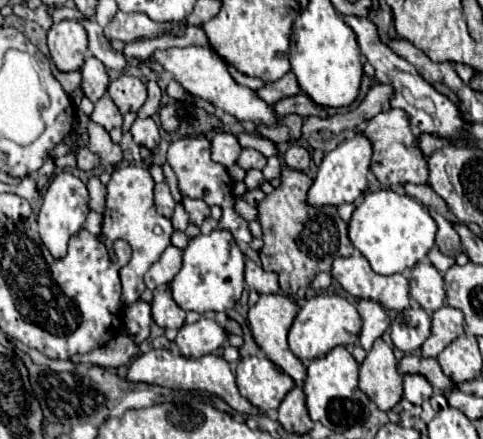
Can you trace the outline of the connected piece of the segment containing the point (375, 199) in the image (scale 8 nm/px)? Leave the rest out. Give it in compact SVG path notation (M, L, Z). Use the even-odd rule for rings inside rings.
M378 190L364 194L364 200L352 214L348 234L354 248L364 254L372 270L388 276L414 268L414 264L430 252L436 240L436 222L418 200L392 190Z

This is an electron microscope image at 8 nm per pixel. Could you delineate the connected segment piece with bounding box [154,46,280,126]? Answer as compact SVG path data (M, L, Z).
M204 46L166 48L166 50L156 50L154 56L156 56L158 62L162 62L164 70L170 72L190 94L212 102L216 108L232 114L234 118L248 120L256 126L268 126L268 124L278 124L280 122L280 116L264 100L260 100L260 96L256 96L254 90L250 90L246 86L240 86L230 76L226 64L210 48L204 48Z

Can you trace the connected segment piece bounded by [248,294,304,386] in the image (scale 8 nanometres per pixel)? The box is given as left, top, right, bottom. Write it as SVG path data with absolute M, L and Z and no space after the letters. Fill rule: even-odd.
M262 294L260 300L248 310L248 322L250 322L250 330L254 334L256 344L266 352L266 356L280 370L284 370L288 376L292 376L298 386L302 386L302 382L304 382L302 362L290 352L288 340L286 340L288 338L288 330L290 330L290 326L294 322L296 314L298 314L298 304L290 296L286 296L286 294Z

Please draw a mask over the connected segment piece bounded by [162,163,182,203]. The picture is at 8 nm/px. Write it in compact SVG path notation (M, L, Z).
M168 163L162 165L162 169L166 178L166 182L171 189L172 196L176 203L182 202L182 195L180 194L180 190L178 188L178 182L175 173Z

